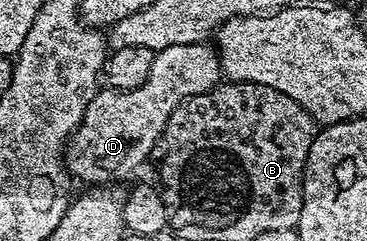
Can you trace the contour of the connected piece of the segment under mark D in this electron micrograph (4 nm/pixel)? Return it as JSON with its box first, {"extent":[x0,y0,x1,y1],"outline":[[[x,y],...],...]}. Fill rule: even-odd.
{"extent":[64,42,223,188],"outline":[[[193,42],[176,44],[155,53],[148,80],[140,88],[117,91],[99,89],[98,95],[88,104],[84,120],[75,128],[64,151],[66,173],[71,179],[90,182],[91,187],[106,188],[126,178],[145,158],[154,152],[154,144],[162,134],[168,116],[180,108],[184,100],[213,90],[223,81],[222,66],[213,45]]]}

